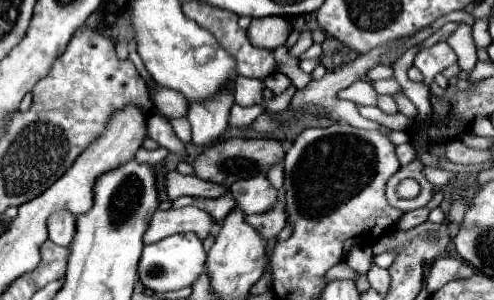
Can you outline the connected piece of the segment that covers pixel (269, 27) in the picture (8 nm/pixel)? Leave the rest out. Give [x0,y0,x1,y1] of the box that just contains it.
[247,17,291,51]

